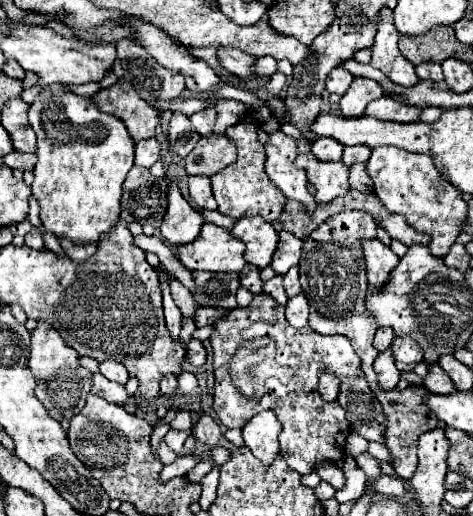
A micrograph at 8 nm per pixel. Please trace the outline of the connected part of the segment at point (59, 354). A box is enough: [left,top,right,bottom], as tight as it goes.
[29,320,91,422]

